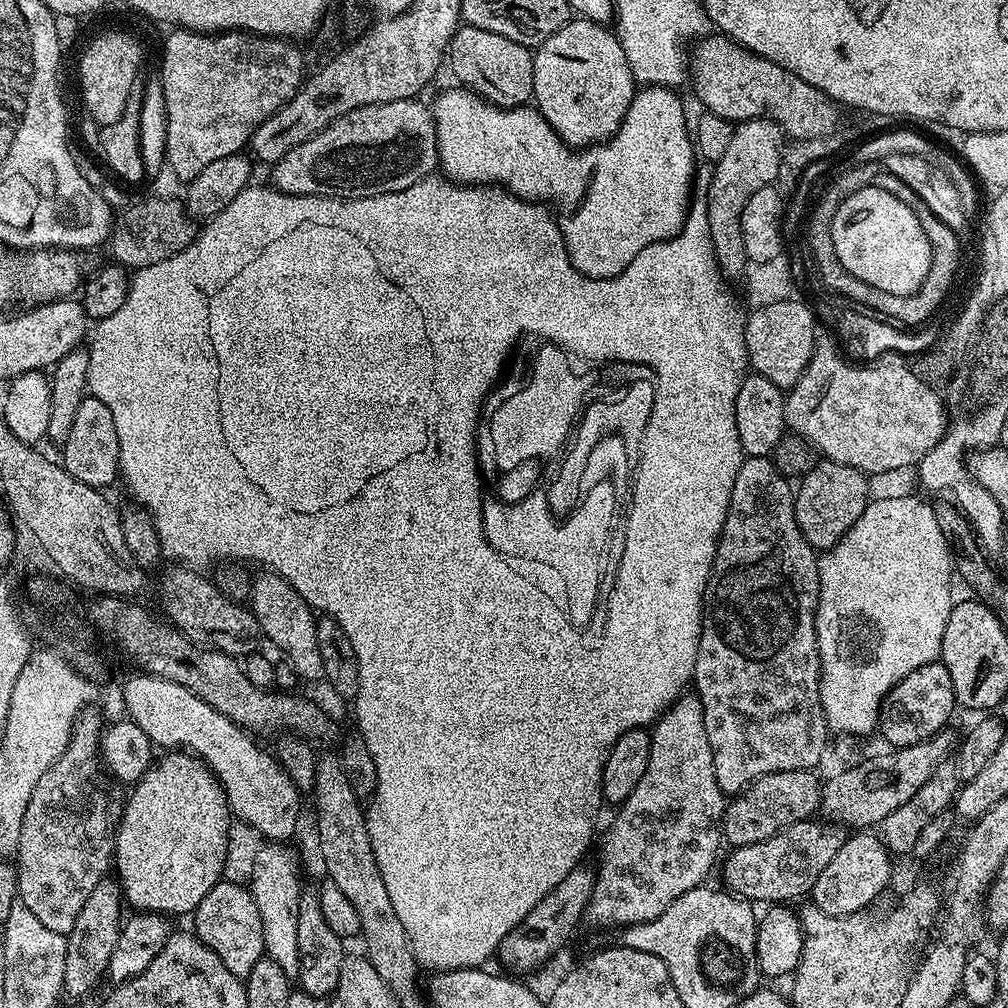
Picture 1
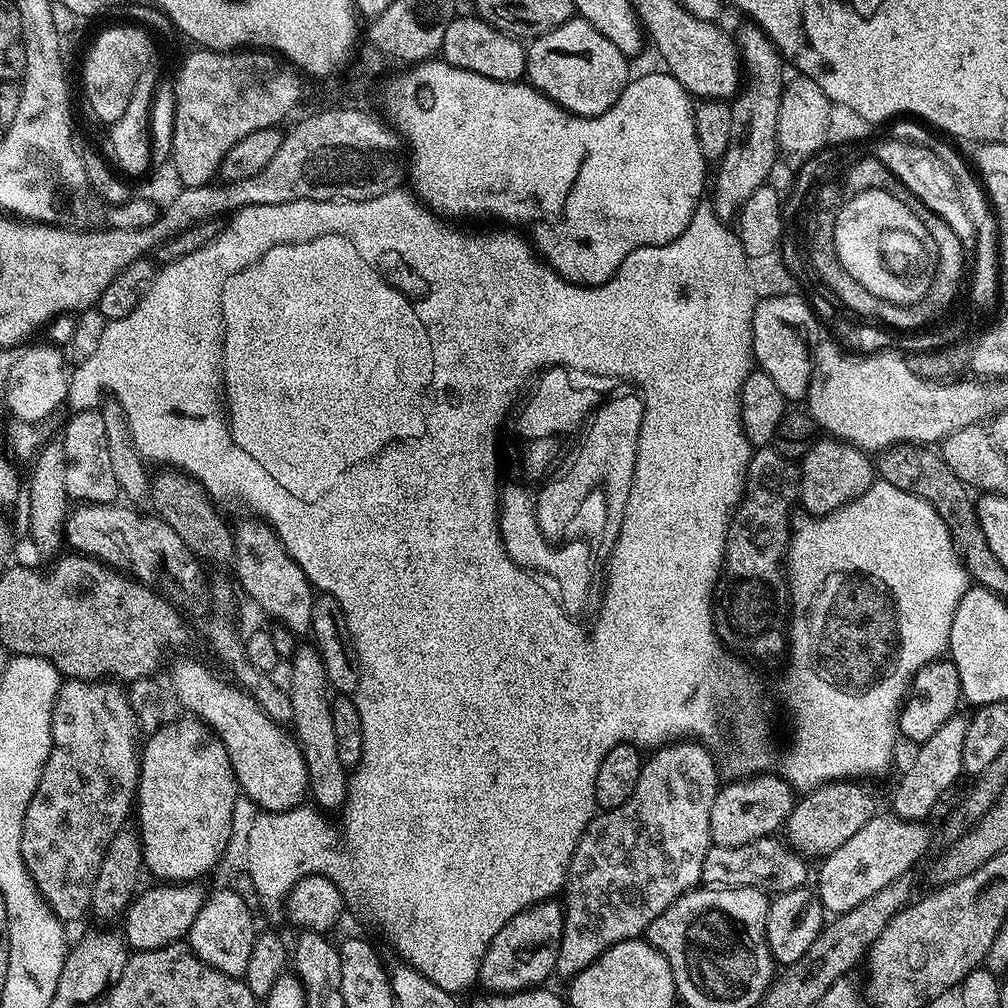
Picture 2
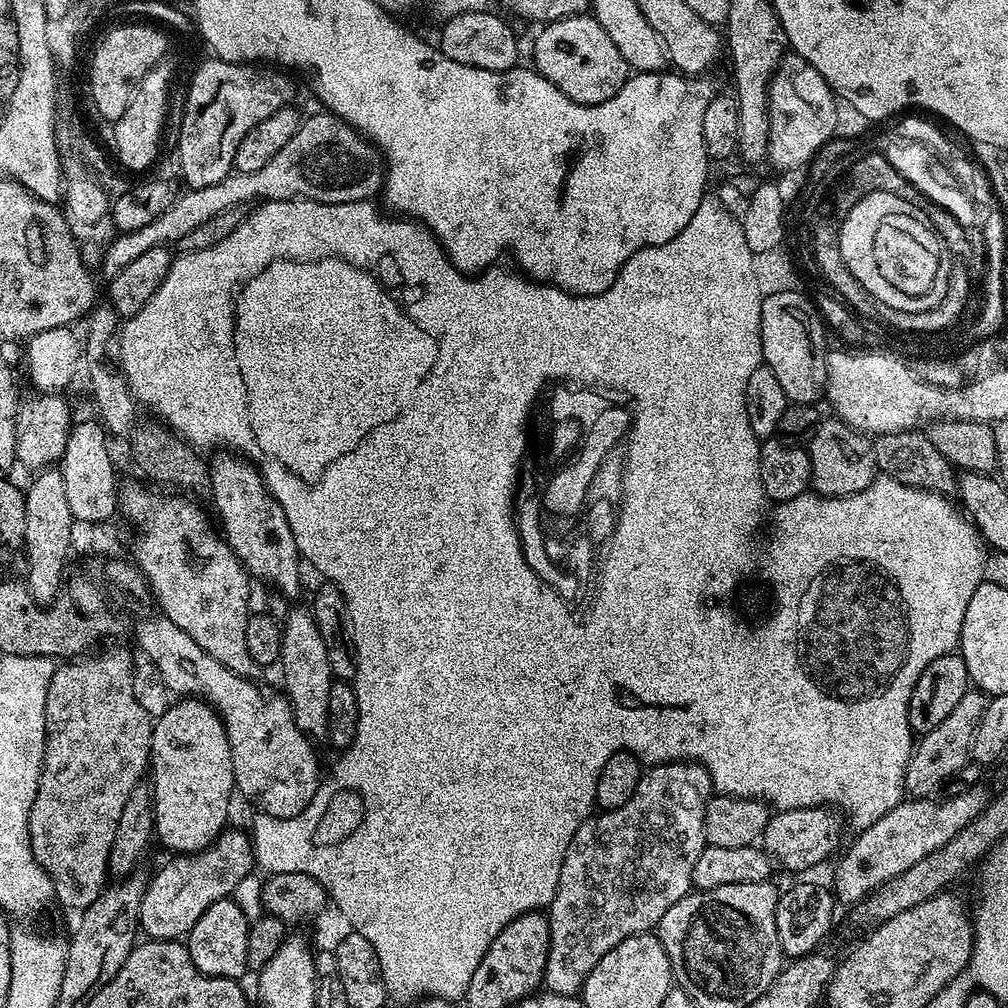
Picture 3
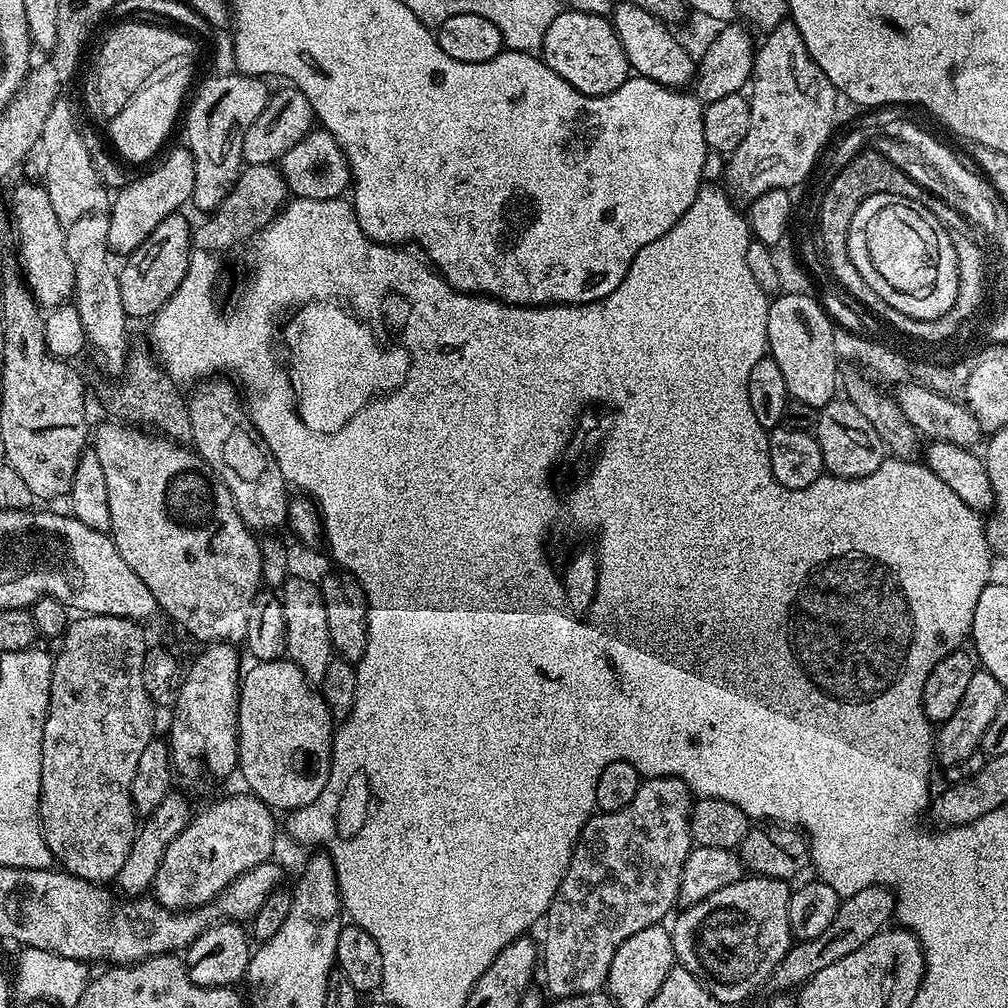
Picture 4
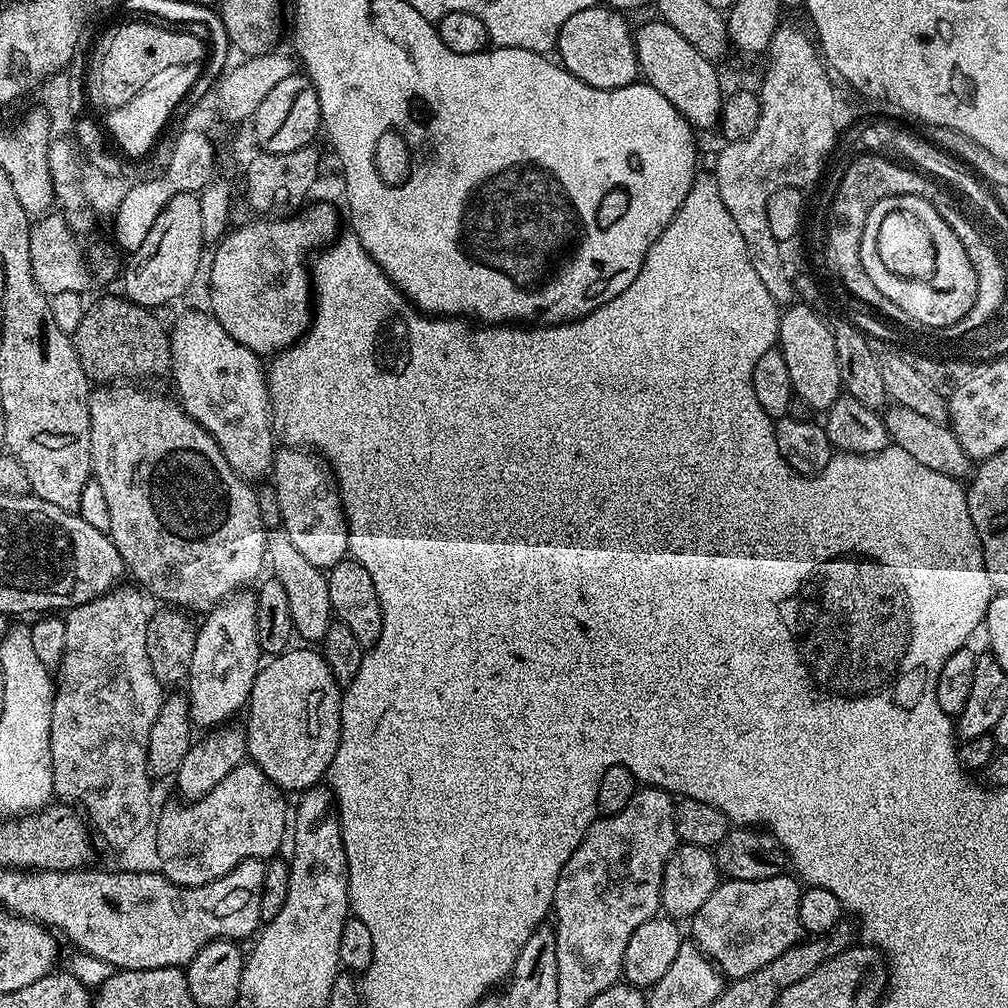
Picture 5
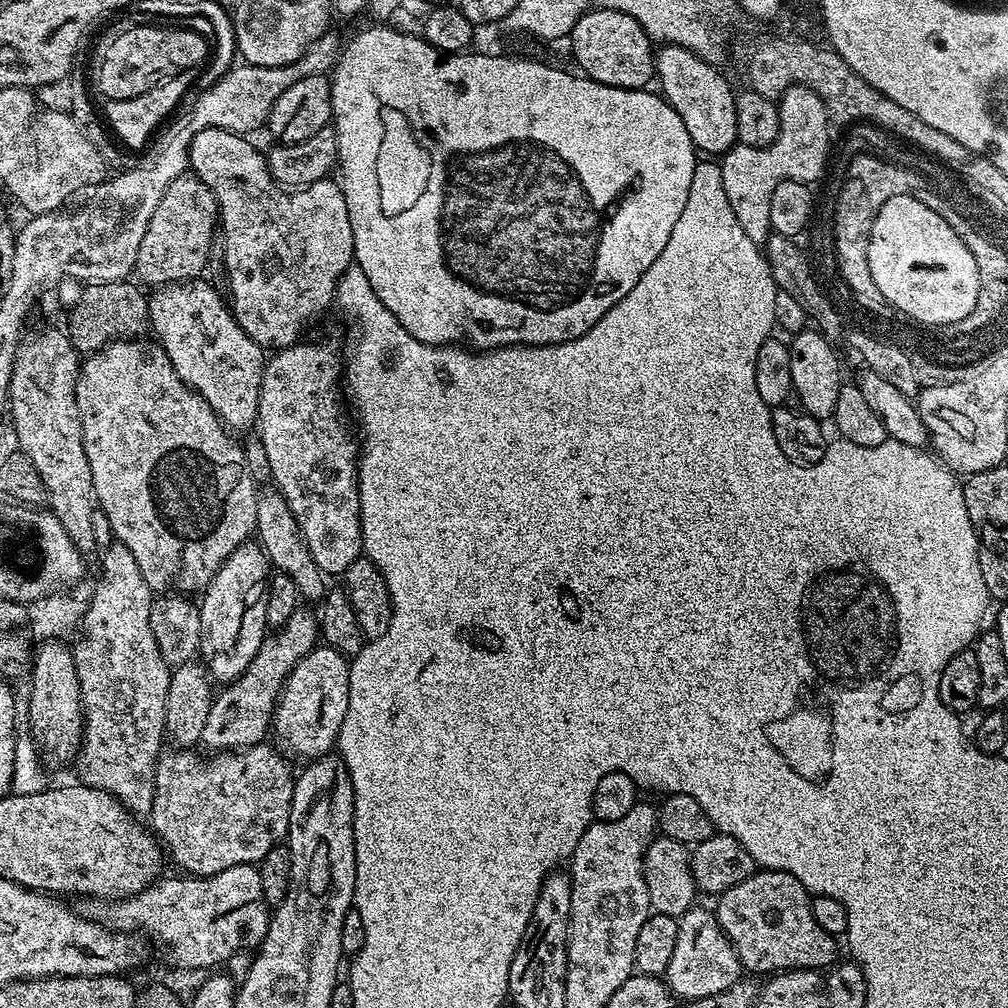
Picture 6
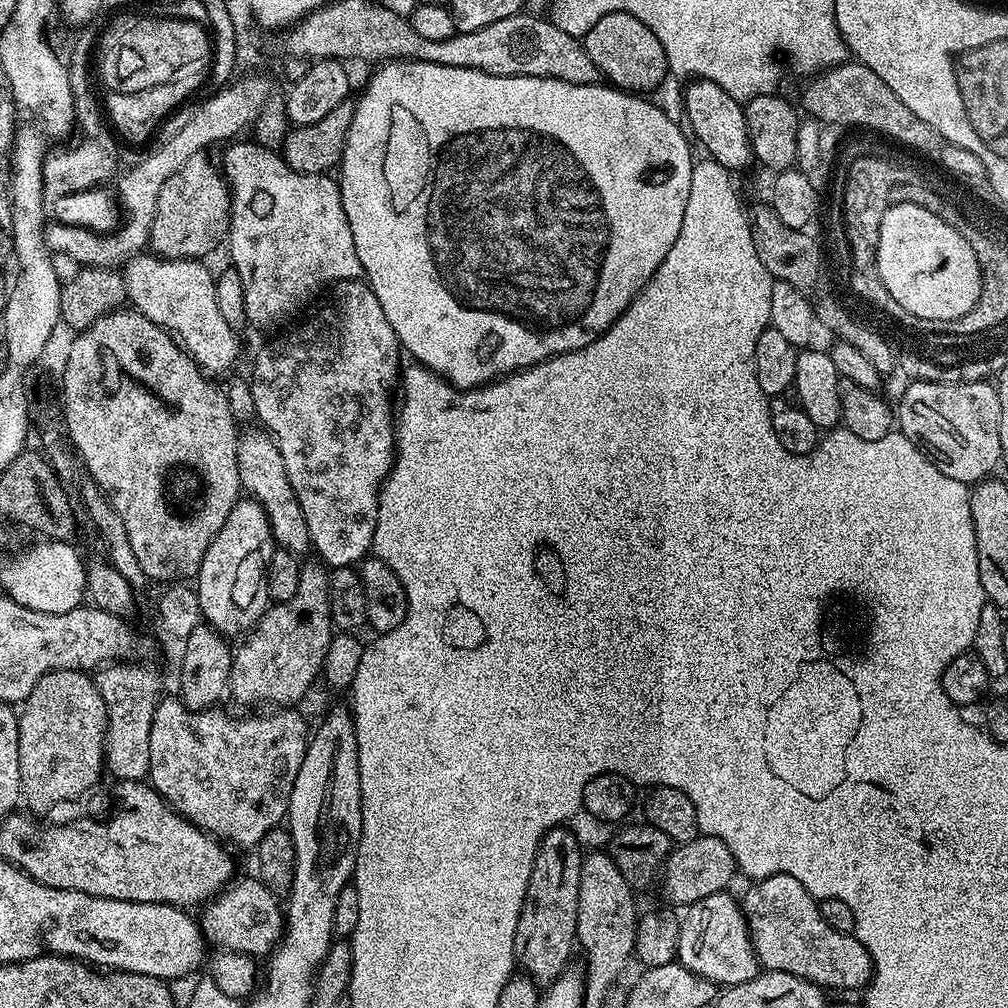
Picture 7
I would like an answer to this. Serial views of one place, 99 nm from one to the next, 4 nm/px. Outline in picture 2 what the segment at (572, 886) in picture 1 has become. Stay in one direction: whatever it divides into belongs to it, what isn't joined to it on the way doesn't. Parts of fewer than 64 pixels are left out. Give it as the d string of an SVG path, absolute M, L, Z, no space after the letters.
M556 898L531 904L526 910L514 914L514 918L510 918L510 922L506 922L506 926L502 926L502 930L498 930L498 934L494 934L494 942L490 942L490 946L480 963L479 983L484 983L488 987L485 989L492 994L523 992L547 985L549 983L547 980L553 979L556 970L563 929L564 905Z

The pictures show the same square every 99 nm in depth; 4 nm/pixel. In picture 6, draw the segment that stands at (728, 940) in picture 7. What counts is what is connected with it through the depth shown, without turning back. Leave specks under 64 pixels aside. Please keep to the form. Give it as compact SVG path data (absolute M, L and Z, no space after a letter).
M693 906L685 916L679 917L680 929L674 954L666 973L666 983L673 997L681 996L684 1002L701 1000L733 988L742 978L742 965L728 935L720 929L716 913L711 907Z

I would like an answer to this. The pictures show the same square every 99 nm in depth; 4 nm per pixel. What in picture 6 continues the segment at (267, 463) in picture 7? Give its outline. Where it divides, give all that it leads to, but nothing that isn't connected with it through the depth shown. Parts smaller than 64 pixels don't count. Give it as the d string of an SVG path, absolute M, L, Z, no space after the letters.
M268 490L265 494L256 497L256 531L255 539L258 541L264 553L268 555L269 565L277 572L284 572L290 578L294 578L294 586L300 591L305 601L319 601L326 591L325 573L314 562L314 558L308 549L308 543L300 533L298 522L281 492Z

